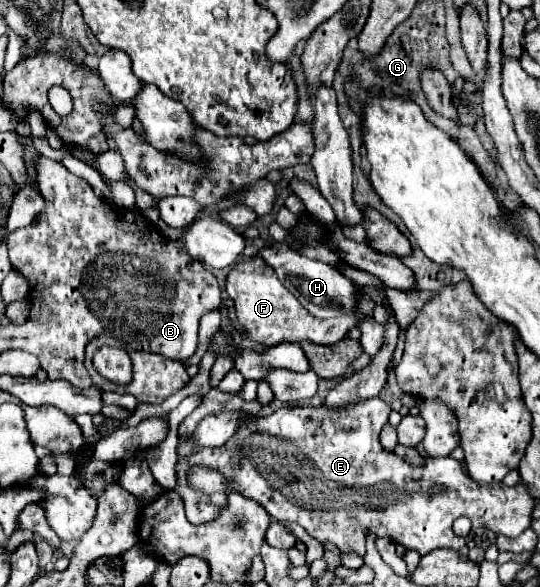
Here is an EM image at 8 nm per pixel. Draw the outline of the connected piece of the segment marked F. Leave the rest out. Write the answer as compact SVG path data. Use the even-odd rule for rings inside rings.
M259 257L237 261L227 275L225 291L235 301L237 319L239 319L243 331L249 335L251 341L255 341L257 345L263 345L263 347L273 347L273 345L285 343L285 341L289 341L289 343L311 341L311 343L319 343L319 345L333 345L333 343L345 339L345 335L353 327L357 327L363 319L373 319L373 309L377 305L371 297L367 297L357 287L355 289L357 309L353 313L343 313L341 317L327 319L327 321L317 319L297 301L297 297L293 297L293 293L289 293L289 289L285 289L281 285L281 281L273 273L273 269L267 263L263 263Z

